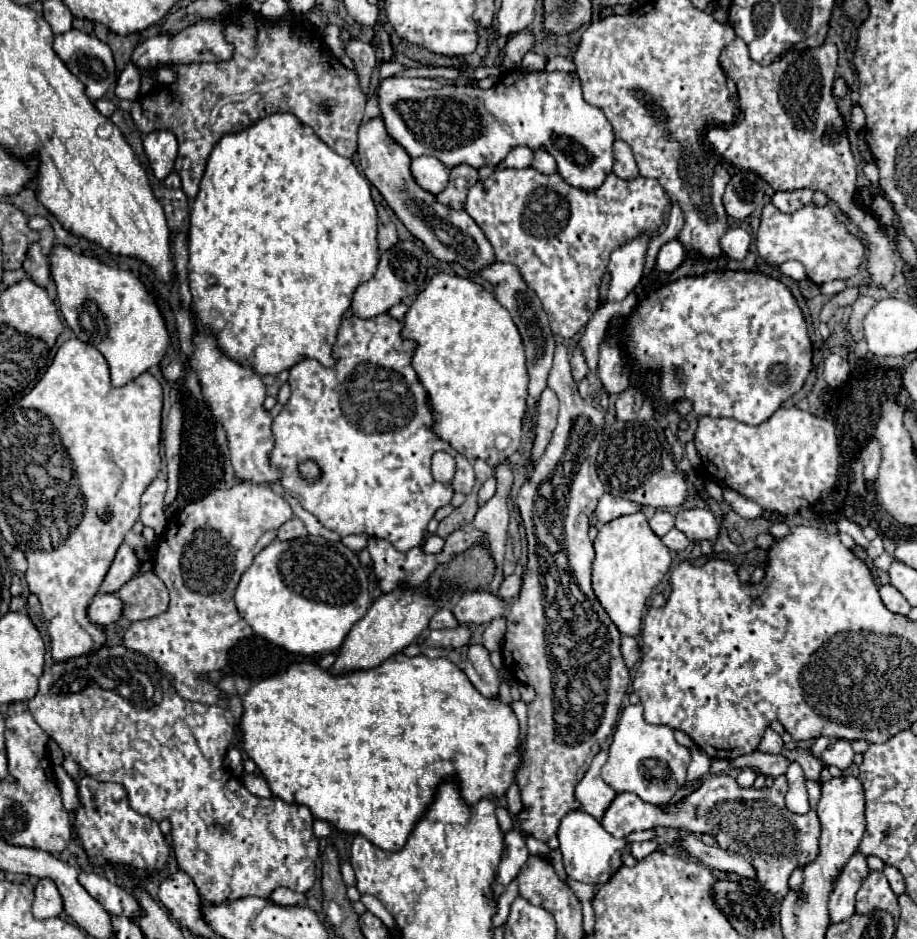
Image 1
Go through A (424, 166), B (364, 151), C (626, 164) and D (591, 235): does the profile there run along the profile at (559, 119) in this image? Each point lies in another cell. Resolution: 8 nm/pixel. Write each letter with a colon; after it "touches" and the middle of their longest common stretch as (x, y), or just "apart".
A: touches (433, 157)
B: touches (393, 139)
C: touches (613, 156)
D: touches (579, 187)

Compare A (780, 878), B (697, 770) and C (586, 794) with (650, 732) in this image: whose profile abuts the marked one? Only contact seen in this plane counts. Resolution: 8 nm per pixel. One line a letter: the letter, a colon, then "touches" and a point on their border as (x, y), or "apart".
A: touches (642, 799)
B: touches (688, 766)
C: touches (602, 776)

